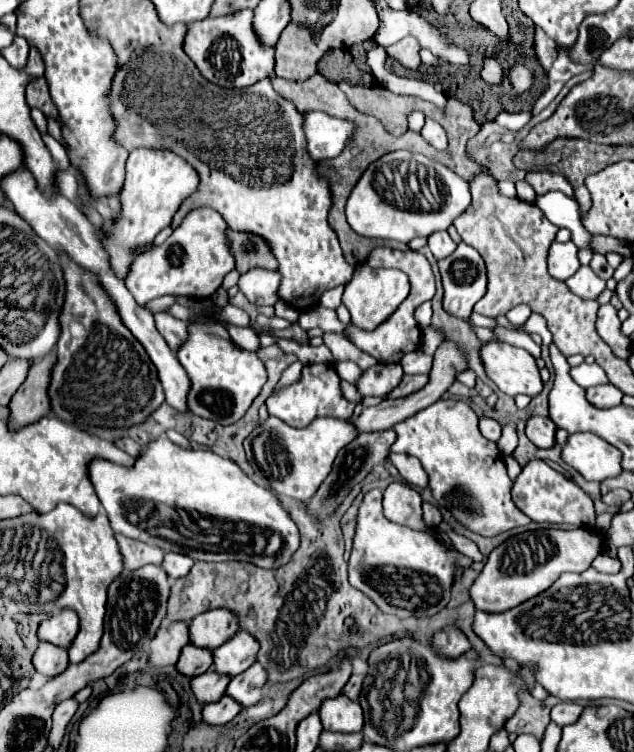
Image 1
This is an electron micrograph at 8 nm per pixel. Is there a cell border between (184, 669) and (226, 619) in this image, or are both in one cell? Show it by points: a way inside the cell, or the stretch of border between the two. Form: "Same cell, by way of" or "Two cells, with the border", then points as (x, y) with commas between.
Two cells, with the border (188, 644), (191, 644), (195, 647), (210, 648), (212, 652)

